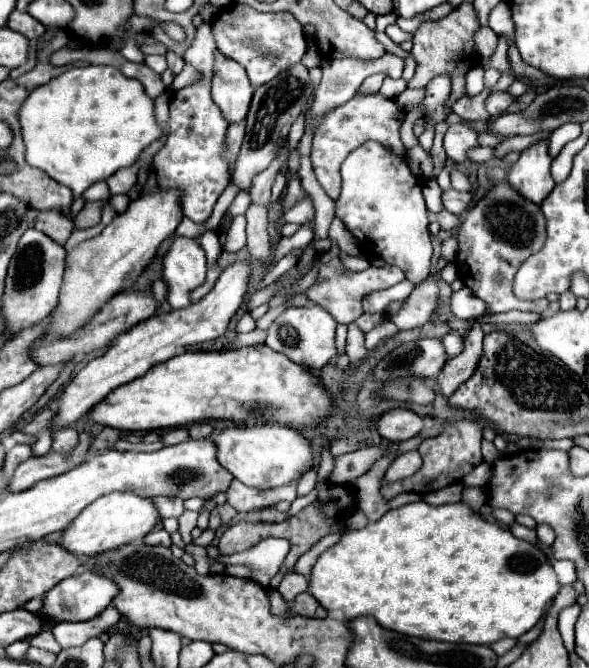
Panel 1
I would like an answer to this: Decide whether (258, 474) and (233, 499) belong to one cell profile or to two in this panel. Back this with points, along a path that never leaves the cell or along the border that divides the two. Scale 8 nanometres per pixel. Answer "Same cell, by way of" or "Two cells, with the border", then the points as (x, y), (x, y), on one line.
Two cells, with the border (233, 478), (239, 479), (250, 487), (263, 490), (281, 487), (291, 483), (293, 480), (299, 480)

